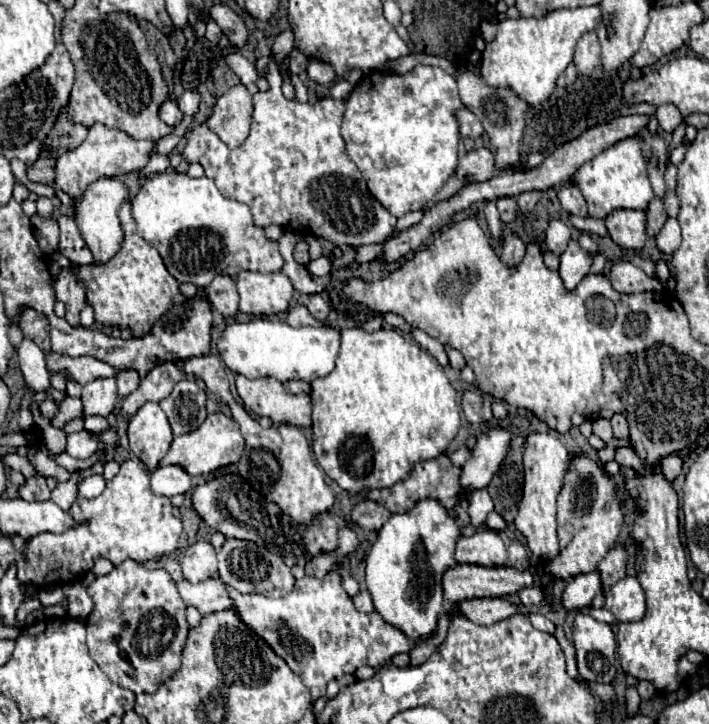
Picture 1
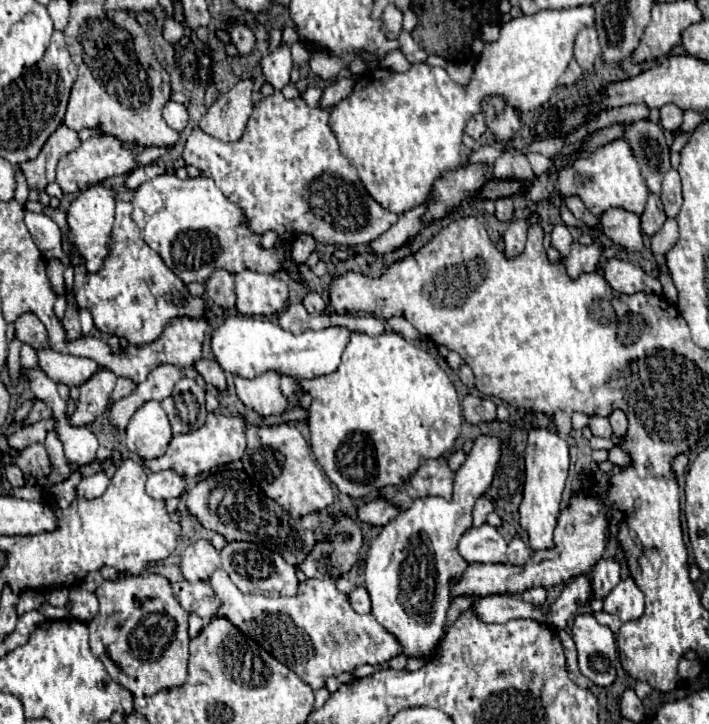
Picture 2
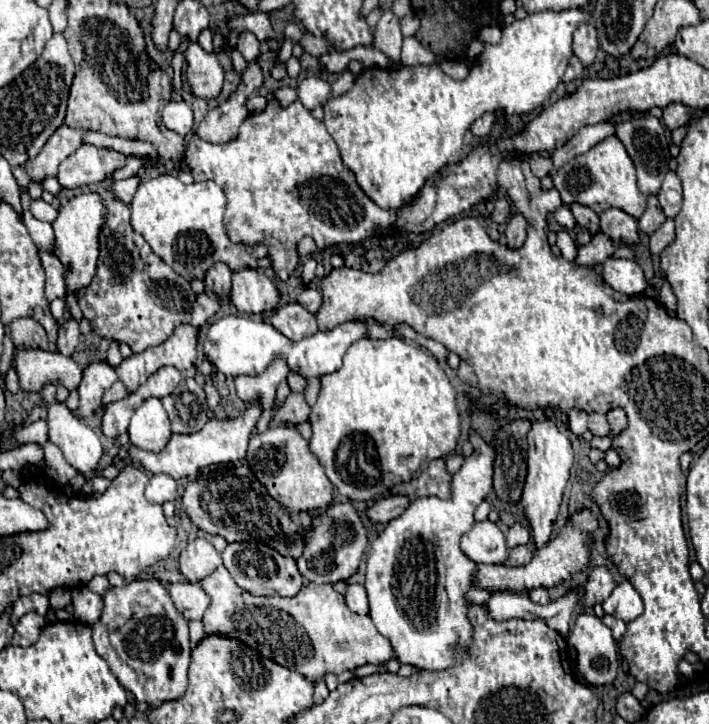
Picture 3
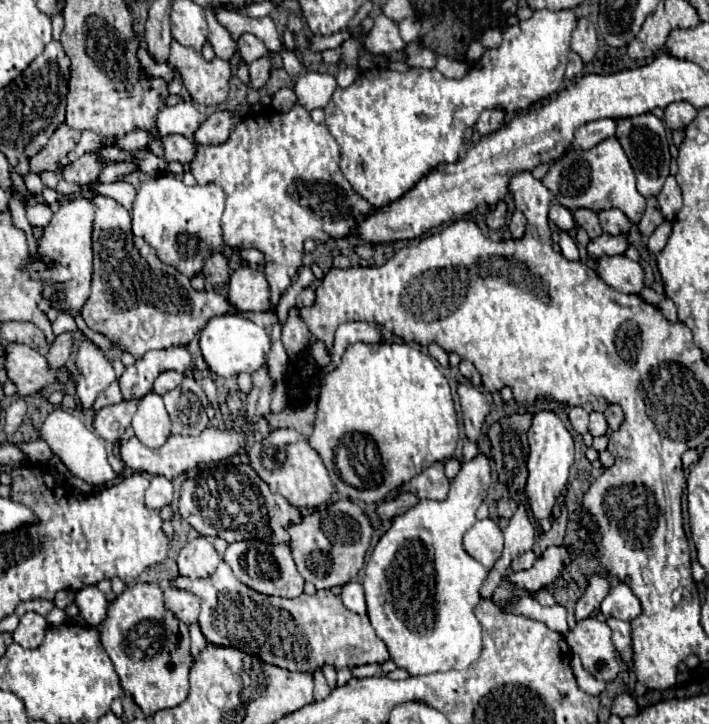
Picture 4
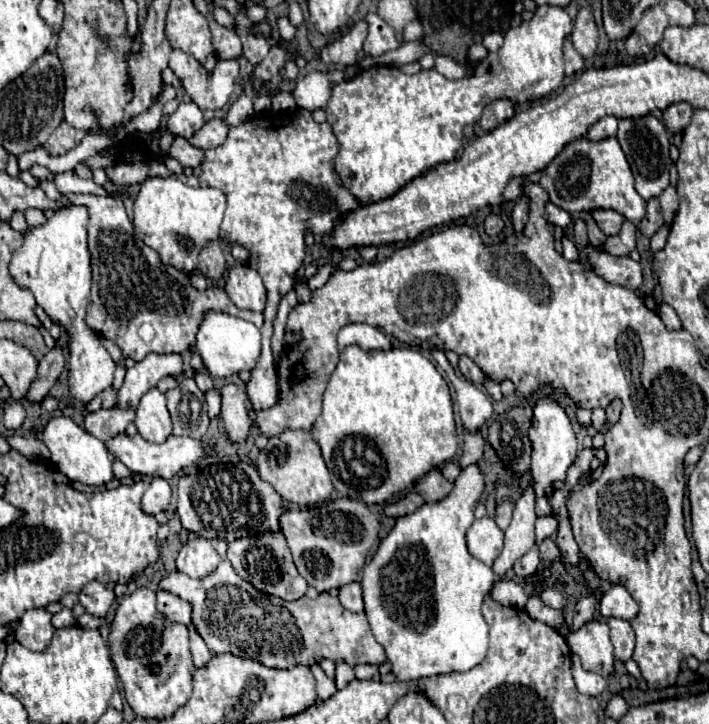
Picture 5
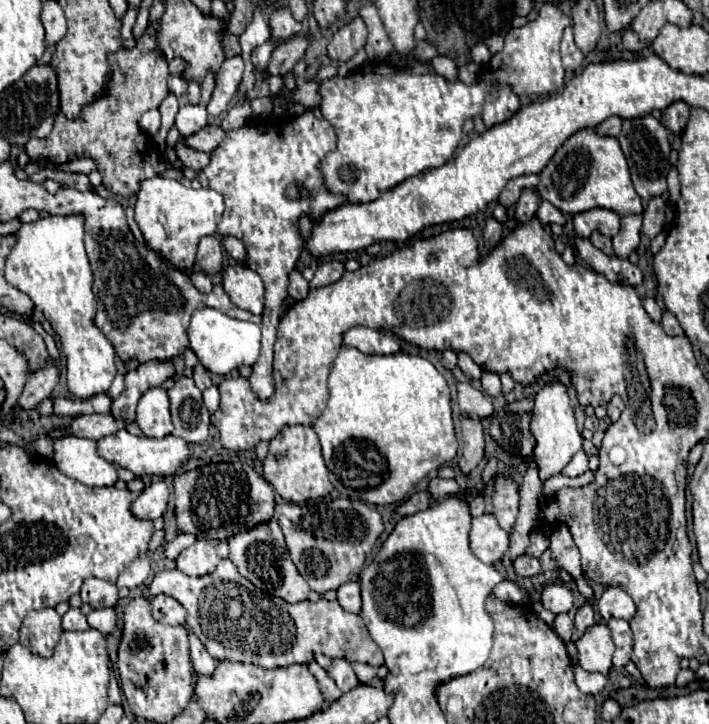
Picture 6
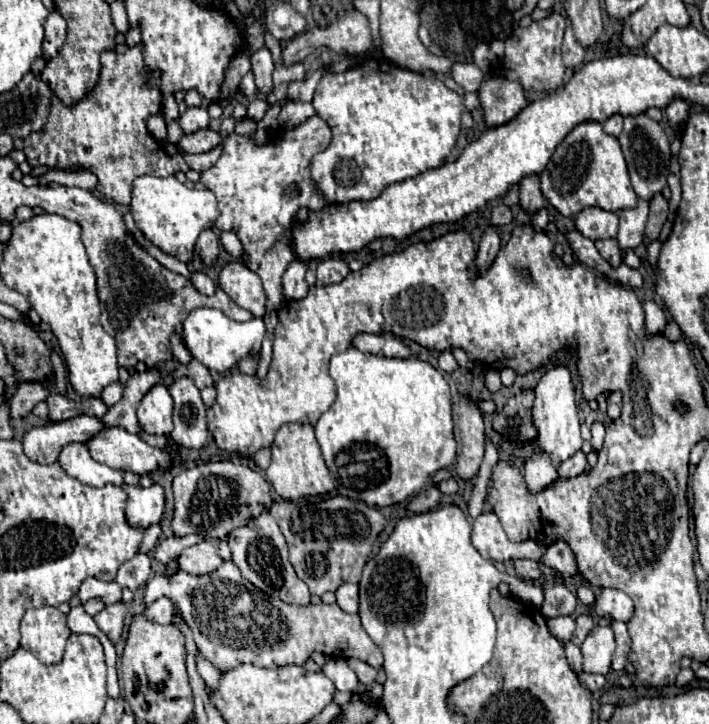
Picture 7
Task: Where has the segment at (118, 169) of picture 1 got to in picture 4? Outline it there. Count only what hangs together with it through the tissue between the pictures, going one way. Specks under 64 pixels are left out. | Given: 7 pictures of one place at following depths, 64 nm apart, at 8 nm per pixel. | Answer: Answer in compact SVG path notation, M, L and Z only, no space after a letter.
M88 152L88 154L82 154L80 158L76 158L74 162L70 162L68 166L60 168L60 174L66 182L90 184L90 182L98 180L104 166L106 166L104 160L100 160L94 152Z

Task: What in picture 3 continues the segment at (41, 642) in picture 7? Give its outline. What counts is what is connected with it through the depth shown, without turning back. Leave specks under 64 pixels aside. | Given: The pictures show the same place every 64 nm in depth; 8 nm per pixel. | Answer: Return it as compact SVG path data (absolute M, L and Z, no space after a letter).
M28 612L24 614L18 624L16 624L16 632L12 636L10 646L32 646L38 636L40 636L40 628L46 624L46 618L40 616L38 612Z

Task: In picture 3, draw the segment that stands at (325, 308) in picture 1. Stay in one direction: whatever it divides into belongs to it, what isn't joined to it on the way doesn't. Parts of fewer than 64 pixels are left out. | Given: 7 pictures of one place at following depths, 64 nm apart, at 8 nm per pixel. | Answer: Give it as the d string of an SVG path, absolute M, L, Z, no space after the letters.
M306 288L300 296L298 296L298 304L302 304L308 312L318 312L318 308L322 306L322 296L320 296L320 292L318 290L310 290L310 288Z

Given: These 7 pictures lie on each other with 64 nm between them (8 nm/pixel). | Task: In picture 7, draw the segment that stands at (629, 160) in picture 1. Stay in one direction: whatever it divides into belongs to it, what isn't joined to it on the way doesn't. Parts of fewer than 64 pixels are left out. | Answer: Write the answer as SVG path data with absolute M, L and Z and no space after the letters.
M584 122L562 140L554 152L554 160L550 158L546 170L540 174L540 188L544 198L562 216L576 216L590 206L618 212L634 208L638 202L618 140L606 134L598 122Z

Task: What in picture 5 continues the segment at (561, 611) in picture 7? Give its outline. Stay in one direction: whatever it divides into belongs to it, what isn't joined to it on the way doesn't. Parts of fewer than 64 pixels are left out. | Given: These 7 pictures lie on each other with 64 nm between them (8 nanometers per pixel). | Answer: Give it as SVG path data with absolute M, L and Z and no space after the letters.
M544 588L540 592L540 598L550 608L562 608L564 606L564 594L558 592L558 590L554 590L554 588Z

